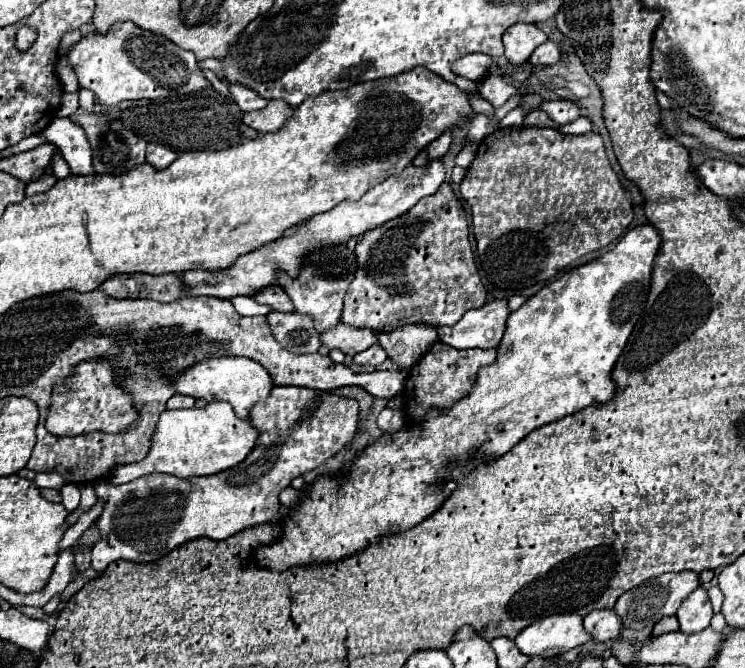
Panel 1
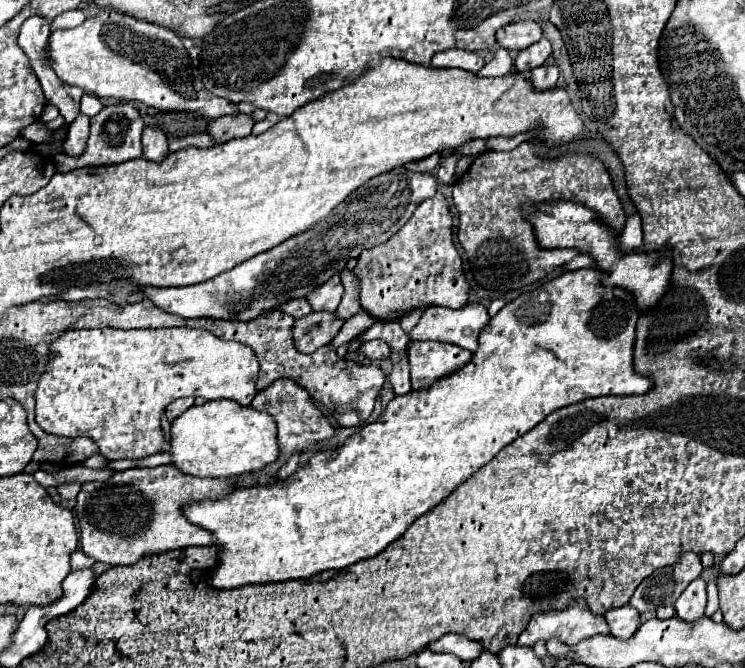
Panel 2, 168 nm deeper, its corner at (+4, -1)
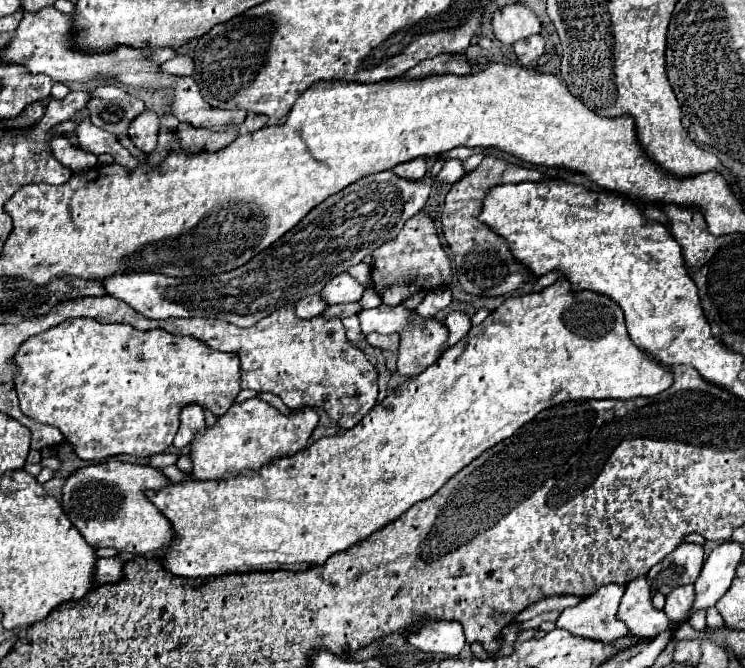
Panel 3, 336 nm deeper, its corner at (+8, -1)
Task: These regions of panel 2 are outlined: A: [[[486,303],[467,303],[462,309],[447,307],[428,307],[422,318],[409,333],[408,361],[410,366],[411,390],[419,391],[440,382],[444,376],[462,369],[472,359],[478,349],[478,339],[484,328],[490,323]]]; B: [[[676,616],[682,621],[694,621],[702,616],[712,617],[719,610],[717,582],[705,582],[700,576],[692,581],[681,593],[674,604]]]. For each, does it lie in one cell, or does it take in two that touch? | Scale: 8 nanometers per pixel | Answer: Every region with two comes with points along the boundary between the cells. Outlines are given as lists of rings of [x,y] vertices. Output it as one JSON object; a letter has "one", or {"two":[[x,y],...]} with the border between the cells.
{"A":{"two":[[411,340],[449,342],[461,346],[472,353]]},"B":{"two":[[707,583],[706,599],[704,615]]}}

